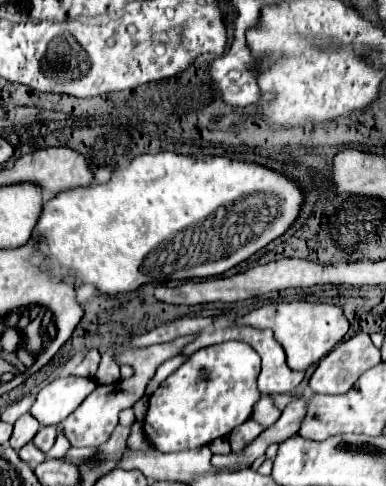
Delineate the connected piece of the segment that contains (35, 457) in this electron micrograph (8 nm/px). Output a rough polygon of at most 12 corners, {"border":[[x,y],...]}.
{"border":[[34,442],[20,450],[20,458],[36,468],[46,454]]}

